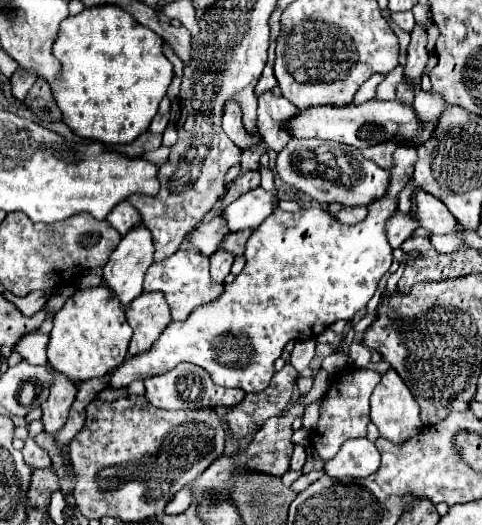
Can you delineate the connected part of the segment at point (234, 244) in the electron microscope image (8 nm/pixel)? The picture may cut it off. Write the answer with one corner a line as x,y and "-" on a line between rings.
252,231
228,233
228,235
224,237
224,241
220,243
220,249
226,249
226,251
230,251
230,253
236,253
236,257
242,255
242,253
244,253
244,245
246,245
250,233
252,233

